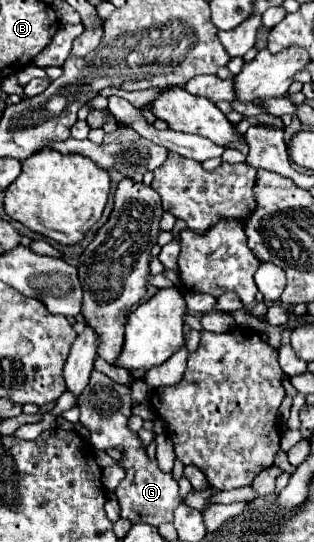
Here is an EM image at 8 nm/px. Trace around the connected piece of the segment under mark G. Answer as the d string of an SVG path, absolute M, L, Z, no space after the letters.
M92 372L88 386L84 388L82 396L78 396L78 410L80 410L80 424L90 432L90 444L96 450L116 448L122 452L120 466L126 470L124 480L116 488L116 498L120 502L120 518L136 522L146 522L150 526L160 526L164 522L172 522L174 510L182 504L178 494L178 482L172 474L166 474L158 468L156 460L150 460L142 440L136 432L128 430L128 418L132 414L132 398L130 388L112 382L102 372Z

